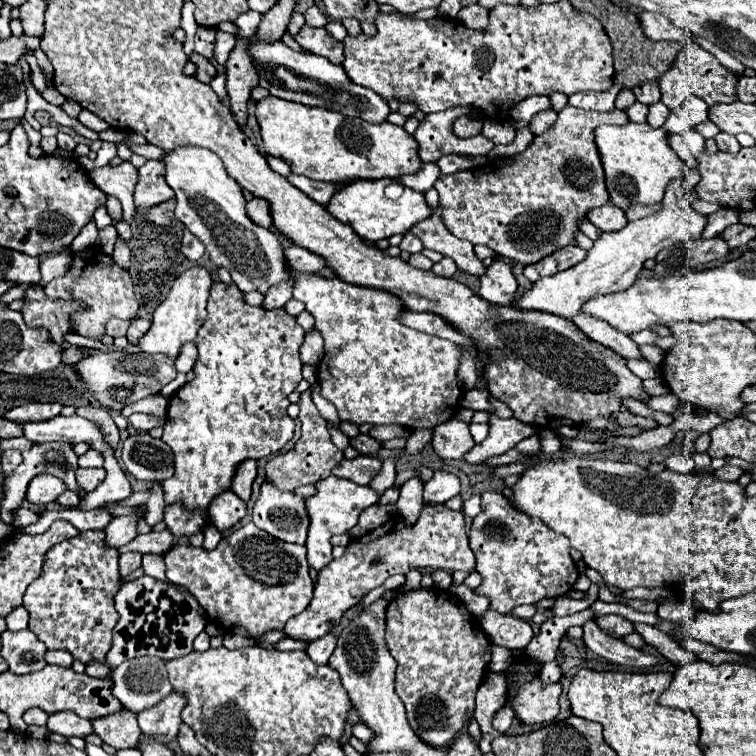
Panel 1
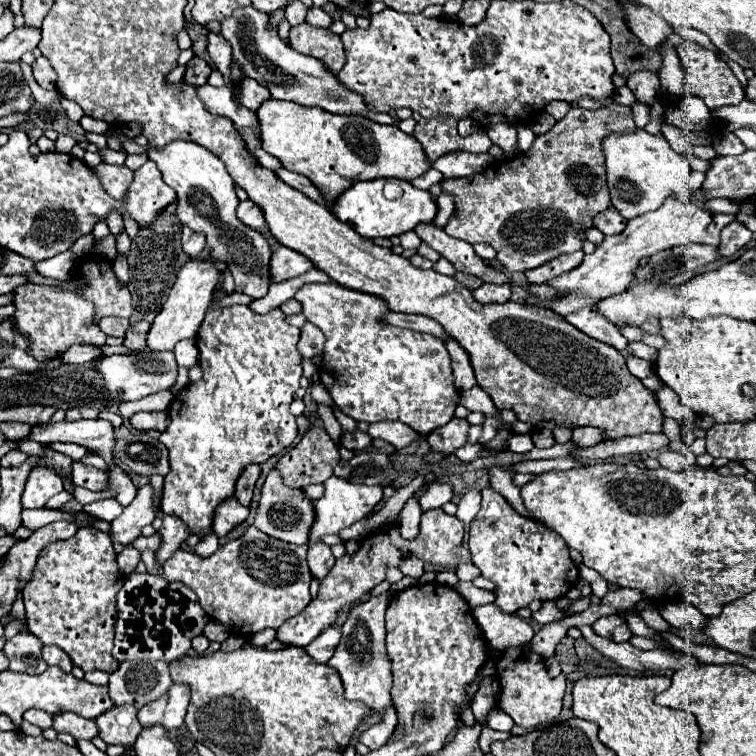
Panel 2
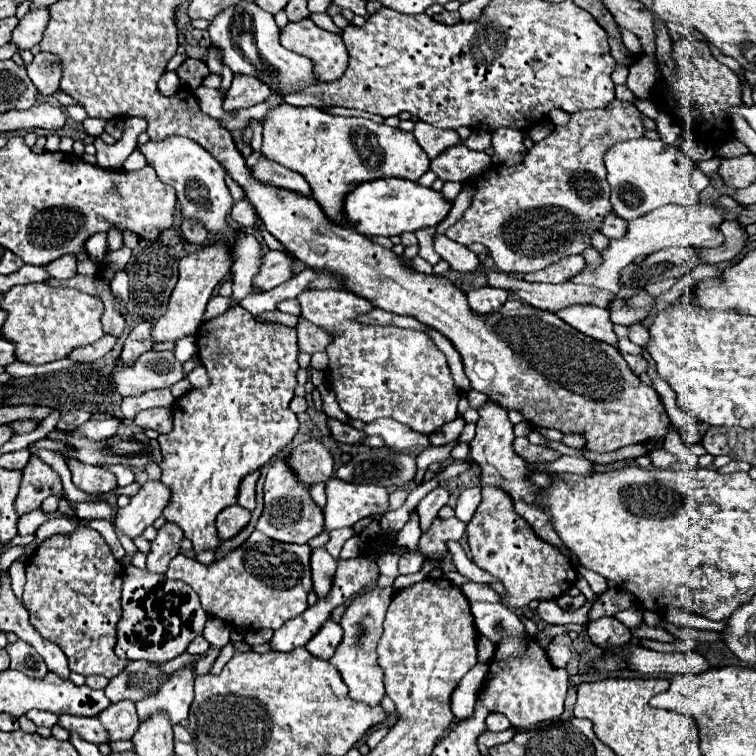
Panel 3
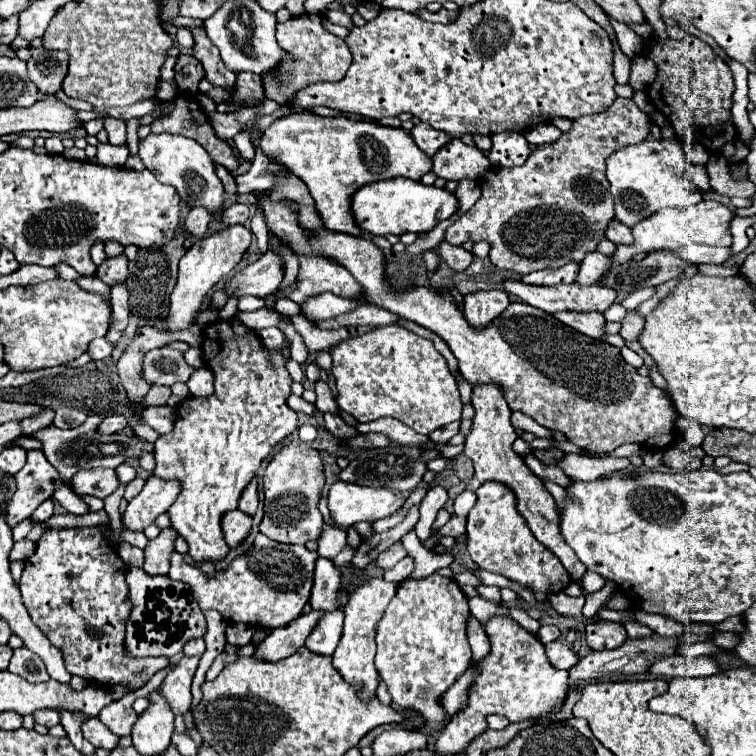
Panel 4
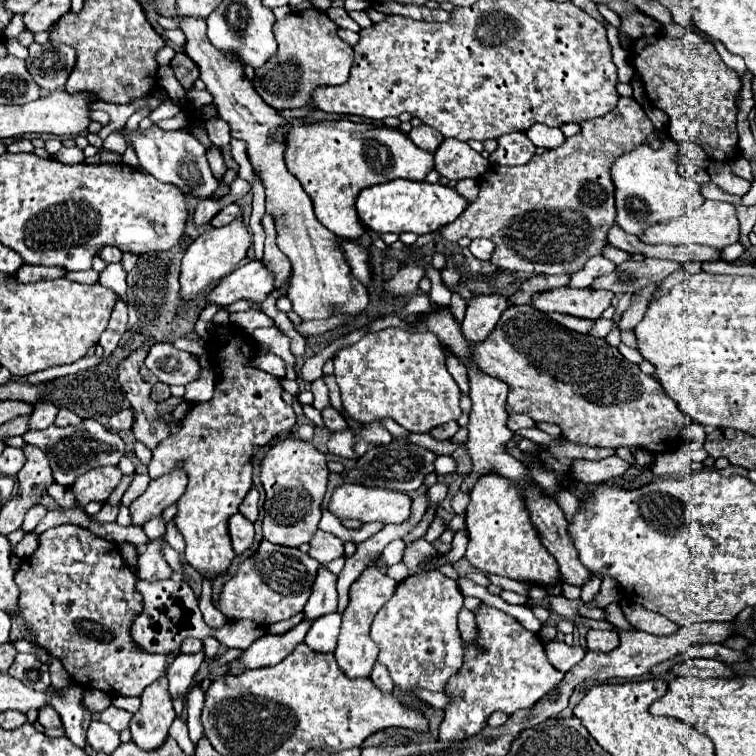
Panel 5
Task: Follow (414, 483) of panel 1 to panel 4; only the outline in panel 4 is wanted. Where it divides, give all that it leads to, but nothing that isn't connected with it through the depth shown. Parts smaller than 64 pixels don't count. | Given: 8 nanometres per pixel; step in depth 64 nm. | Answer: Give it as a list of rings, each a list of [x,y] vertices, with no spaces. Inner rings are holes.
[[[416,530],[406,532],[400,542],[402,542],[402,546],[406,548],[408,556],[412,556],[414,562],[416,562],[414,572],[404,581],[426,578],[426,576],[434,574],[436,570],[450,566],[450,562],[454,560],[452,554],[448,554],[448,556],[438,556],[438,554],[434,554],[434,552],[428,552],[428,550],[420,544],[420,540],[418,540],[418,536],[416,536]]]

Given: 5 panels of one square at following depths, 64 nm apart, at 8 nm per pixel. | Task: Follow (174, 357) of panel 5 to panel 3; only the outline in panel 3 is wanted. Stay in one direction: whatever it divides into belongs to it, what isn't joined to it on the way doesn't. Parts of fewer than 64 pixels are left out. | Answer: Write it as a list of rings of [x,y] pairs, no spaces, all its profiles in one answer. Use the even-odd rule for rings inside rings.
[[[150,350],[142,354],[134,364],[122,364],[116,360],[112,368],[112,380],[116,392],[122,398],[140,396],[148,390],[170,388],[182,380],[182,364],[170,350]]]

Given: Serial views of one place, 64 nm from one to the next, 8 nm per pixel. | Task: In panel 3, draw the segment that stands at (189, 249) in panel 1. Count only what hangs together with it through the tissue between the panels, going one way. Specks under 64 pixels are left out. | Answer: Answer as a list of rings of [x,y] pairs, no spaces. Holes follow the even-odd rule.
[[[184,220],[180,228],[182,228],[184,240],[186,240],[188,244],[194,244],[194,246],[204,246],[208,232],[204,230],[204,226],[202,226],[202,224],[196,224],[196,222],[192,222],[192,220]]]

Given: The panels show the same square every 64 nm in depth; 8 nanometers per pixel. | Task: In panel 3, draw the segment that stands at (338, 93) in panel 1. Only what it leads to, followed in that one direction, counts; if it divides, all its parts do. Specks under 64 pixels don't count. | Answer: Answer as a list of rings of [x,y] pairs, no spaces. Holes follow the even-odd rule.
[[[242,2],[232,8],[226,8],[222,14],[218,14],[212,20],[208,34],[210,34],[210,40],[224,50],[224,64],[228,64],[234,74],[246,74],[266,82],[272,88],[272,92],[280,98],[290,96],[292,92],[302,92],[304,88],[308,88],[308,84],[318,84],[312,60],[308,60],[306,56],[294,54],[292,50],[286,50],[280,44],[280,30],[274,22],[274,16],[270,12],[264,12],[252,2]],[[246,34],[252,36],[256,46],[254,62],[250,60],[248,52],[244,52]]]

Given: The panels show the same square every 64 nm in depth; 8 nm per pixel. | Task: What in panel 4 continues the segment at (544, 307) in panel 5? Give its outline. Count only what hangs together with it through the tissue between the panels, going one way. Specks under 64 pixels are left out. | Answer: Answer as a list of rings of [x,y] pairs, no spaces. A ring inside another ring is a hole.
[[[506,280],[502,288],[508,294],[514,294],[520,302],[526,302],[534,308],[540,308],[548,314],[560,310],[578,310],[578,312],[604,312],[614,300],[616,292],[612,288],[604,288],[598,284],[582,286],[582,284],[560,284],[560,286],[530,286],[522,280]]]

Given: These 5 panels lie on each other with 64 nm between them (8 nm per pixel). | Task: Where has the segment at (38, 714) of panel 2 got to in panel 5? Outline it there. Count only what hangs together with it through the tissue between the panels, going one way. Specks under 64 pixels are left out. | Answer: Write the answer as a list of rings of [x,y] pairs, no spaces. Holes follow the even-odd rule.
[[[44,706],[38,710],[38,722],[44,728],[58,728],[60,726],[60,716],[56,714],[56,710],[52,706]]]

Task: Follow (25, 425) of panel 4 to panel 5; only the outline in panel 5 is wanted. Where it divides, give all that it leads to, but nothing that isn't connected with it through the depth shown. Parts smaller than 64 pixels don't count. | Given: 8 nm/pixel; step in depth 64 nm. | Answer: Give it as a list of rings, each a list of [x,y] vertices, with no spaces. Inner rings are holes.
[[[44,402],[44,404],[36,404],[34,412],[30,414],[30,428],[48,428],[54,424],[54,418],[58,414],[58,408],[50,402]]]

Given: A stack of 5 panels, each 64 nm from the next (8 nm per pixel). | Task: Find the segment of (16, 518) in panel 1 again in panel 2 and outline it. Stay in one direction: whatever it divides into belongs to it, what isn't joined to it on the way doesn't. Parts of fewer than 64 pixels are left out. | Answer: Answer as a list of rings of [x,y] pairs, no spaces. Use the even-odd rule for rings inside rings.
[[[22,510],[22,526],[26,528],[32,528],[32,530],[38,530],[54,520],[67,520],[73,521],[72,515],[62,510]]]

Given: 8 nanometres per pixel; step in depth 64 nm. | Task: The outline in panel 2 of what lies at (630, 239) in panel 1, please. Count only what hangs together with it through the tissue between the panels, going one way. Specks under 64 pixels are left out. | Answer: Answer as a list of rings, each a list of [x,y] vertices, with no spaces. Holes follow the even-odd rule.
[[[668,196],[668,200],[664,200],[664,204],[658,210],[628,220],[628,226],[624,228],[624,232],[620,232],[616,236],[604,236],[604,240],[596,246],[596,250],[592,254],[586,254],[582,264],[576,266],[572,272],[566,272],[564,276],[556,276],[554,280],[544,282],[550,288],[554,288],[558,292],[558,296],[554,296],[552,300],[544,300],[544,302],[540,302],[538,296],[530,296],[528,304],[532,304],[532,306],[542,304],[544,308],[548,308],[560,316],[568,316],[572,312],[578,312],[584,306],[600,302],[606,296],[620,294],[634,280],[634,272],[640,266],[642,258],[654,256],[662,250],[668,250],[668,248],[674,248],[680,244],[692,244],[692,242],[720,244],[718,238],[714,238],[706,232],[706,226],[710,222],[712,222],[712,214],[706,208],[696,206],[692,202],[684,204],[682,200]]]

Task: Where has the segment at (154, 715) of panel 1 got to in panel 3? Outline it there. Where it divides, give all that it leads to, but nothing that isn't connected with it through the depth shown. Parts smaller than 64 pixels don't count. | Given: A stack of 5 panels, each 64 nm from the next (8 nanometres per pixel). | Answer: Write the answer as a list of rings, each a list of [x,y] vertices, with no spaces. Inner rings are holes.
[[[190,666],[172,674],[170,680],[158,690],[158,694],[144,698],[136,704],[140,720],[148,720],[154,712],[164,712],[172,724],[182,724],[188,718],[188,708],[194,698],[194,676]]]

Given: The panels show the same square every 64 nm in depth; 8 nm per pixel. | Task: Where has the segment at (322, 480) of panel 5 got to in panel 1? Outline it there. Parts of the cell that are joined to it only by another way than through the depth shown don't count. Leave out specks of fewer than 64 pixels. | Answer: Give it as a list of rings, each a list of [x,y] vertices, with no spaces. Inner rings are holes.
[[[264,482],[260,488],[260,496],[252,510],[252,522],[278,540],[294,544],[306,542],[308,514],[304,498],[292,492],[280,492],[270,482]]]

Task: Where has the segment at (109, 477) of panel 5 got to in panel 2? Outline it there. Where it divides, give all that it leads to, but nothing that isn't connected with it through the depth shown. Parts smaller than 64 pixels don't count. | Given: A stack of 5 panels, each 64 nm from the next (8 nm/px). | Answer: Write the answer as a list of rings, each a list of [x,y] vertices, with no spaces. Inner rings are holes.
[[[74,462],[72,466],[72,480],[74,484],[78,486],[84,486],[92,492],[98,492],[98,490],[104,490],[106,488],[106,472],[104,470],[98,470],[98,468],[92,468],[92,466],[84,466],[82,462]]]

